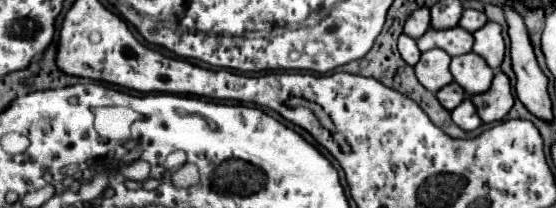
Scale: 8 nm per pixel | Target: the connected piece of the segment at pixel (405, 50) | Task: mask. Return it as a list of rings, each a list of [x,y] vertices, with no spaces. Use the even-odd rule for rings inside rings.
[[[407,34],[399,36],[399,54],[411,66],[415,66],[419,62],[419,56],[421,56],[421,52],[417,48],[417,42],[411,40],[411,36],[407,36]]]

